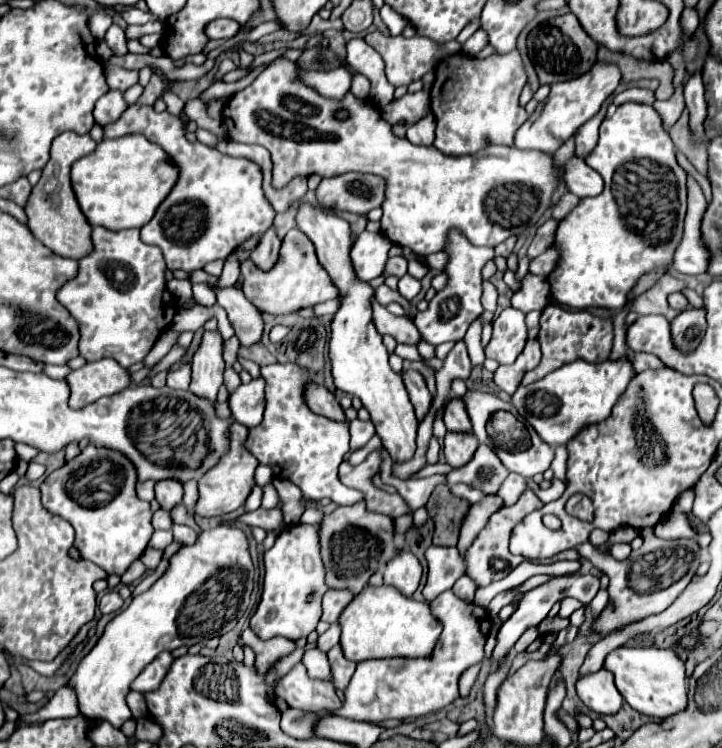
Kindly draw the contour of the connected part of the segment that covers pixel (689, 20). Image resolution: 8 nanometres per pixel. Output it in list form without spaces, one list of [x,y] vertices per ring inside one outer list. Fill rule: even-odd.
[[[684,8],[682,12],[682,18],[680,18],[682,26],[684,26],[684,32],[686,32],[686,38],[692,36],[692,32],[698,28],[700,24],[700,18],[698,18],[698,12],[694,8]]]

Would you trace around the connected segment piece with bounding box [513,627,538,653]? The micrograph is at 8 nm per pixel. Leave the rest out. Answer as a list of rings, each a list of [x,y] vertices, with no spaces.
[[[535,627],[529,628],[522,634],[514,645],[514,650],[516,653],[524,652],[526,648],[538,638],[538,630]]]

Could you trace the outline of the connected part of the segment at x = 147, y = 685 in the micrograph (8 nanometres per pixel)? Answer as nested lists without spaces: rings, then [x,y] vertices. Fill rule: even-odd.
[[[172,652],[158,654],[158,658],[150,666],[146,666],[146,670],[134,680],[134,686],[130,686],[130,688],[138,690],[138,692],[154,692],[154,690],[158,690],[158,686],[162,684],[162,680],[168,674],[172,662],[174,662]]]

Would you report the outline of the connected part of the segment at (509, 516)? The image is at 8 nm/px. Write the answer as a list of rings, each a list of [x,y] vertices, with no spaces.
[[[528,488],[514,506],[504,506],[502,510],[498,510],[496,514],[490,516],[488,524],[480,530],[480,534],[476,536],[474,544],[468,548],[466,552],[466,576],[470,576],[478,588],[482,586],[488,586],[490,582],[496,582],[496,580],[502,580],[504,576],[510,574],[510,570],[514,570],[520,562],[522,562],[522,556],[514,556],[510,554],[508,550],[508,542],[510,542],[510,532],[512,528],[524,518],[528,516],[530,512],[542,508],[542,502],[540,498]]]

